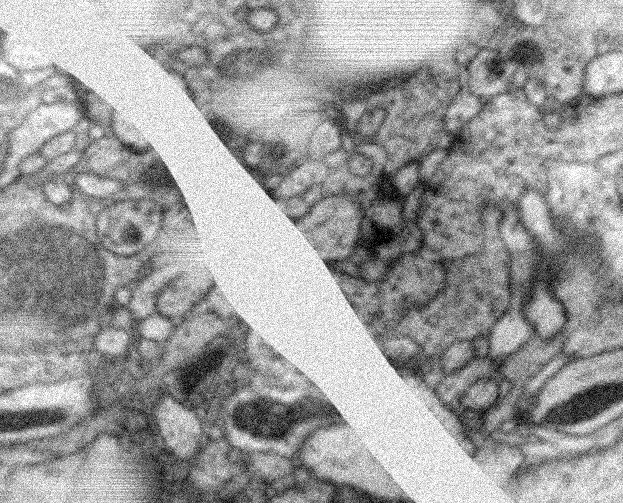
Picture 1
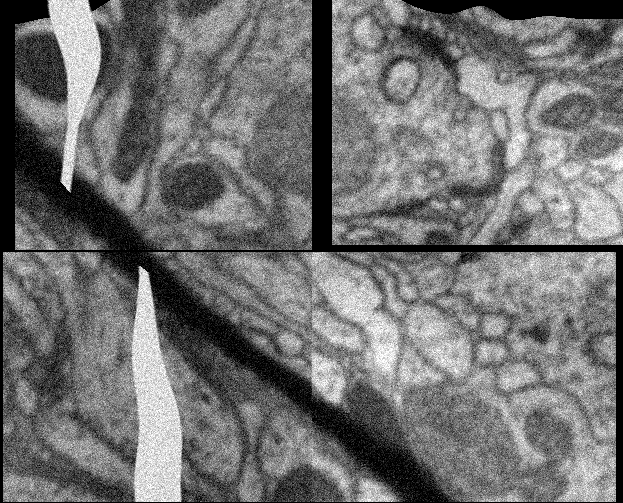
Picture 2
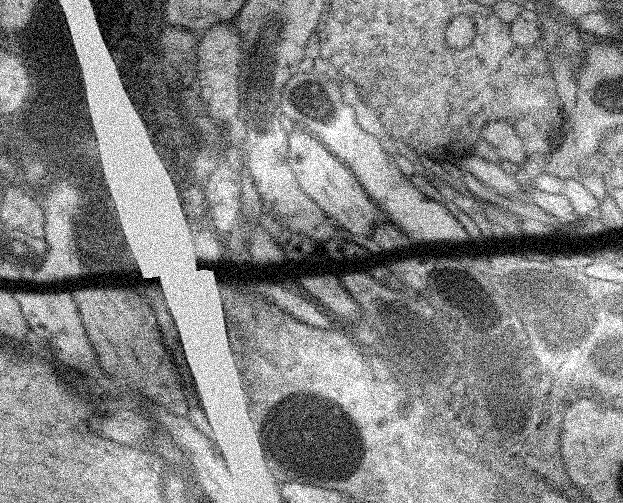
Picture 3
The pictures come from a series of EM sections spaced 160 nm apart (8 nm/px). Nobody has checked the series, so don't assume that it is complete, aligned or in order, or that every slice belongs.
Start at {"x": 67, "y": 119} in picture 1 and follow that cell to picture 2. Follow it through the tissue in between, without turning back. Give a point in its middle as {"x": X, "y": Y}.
{"x": 598, "y": 218}

